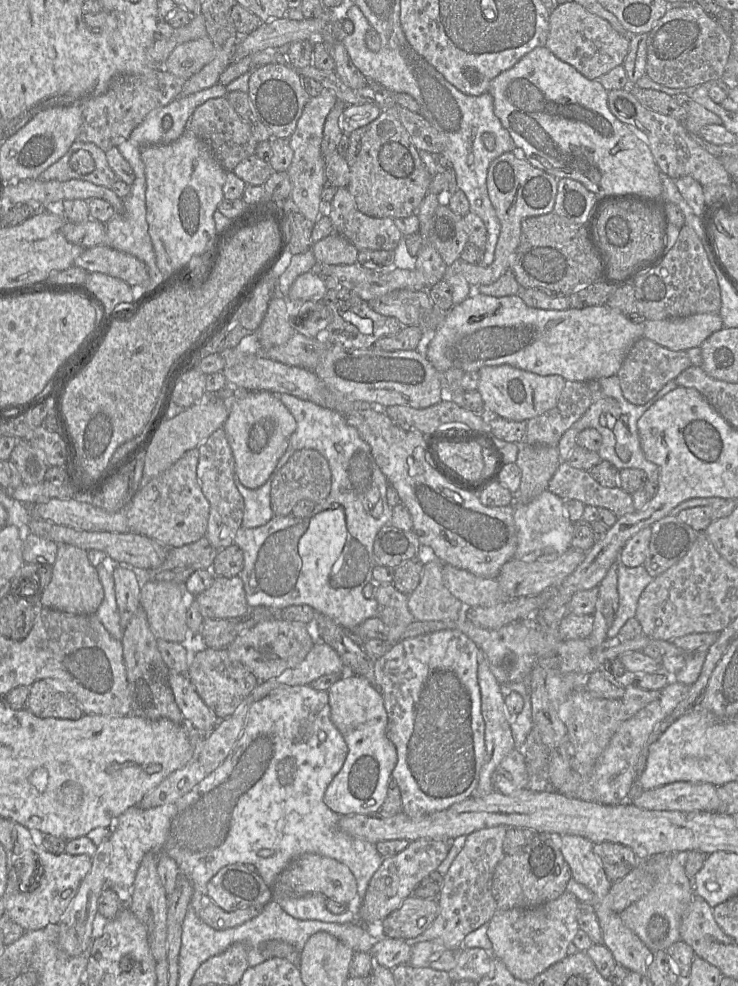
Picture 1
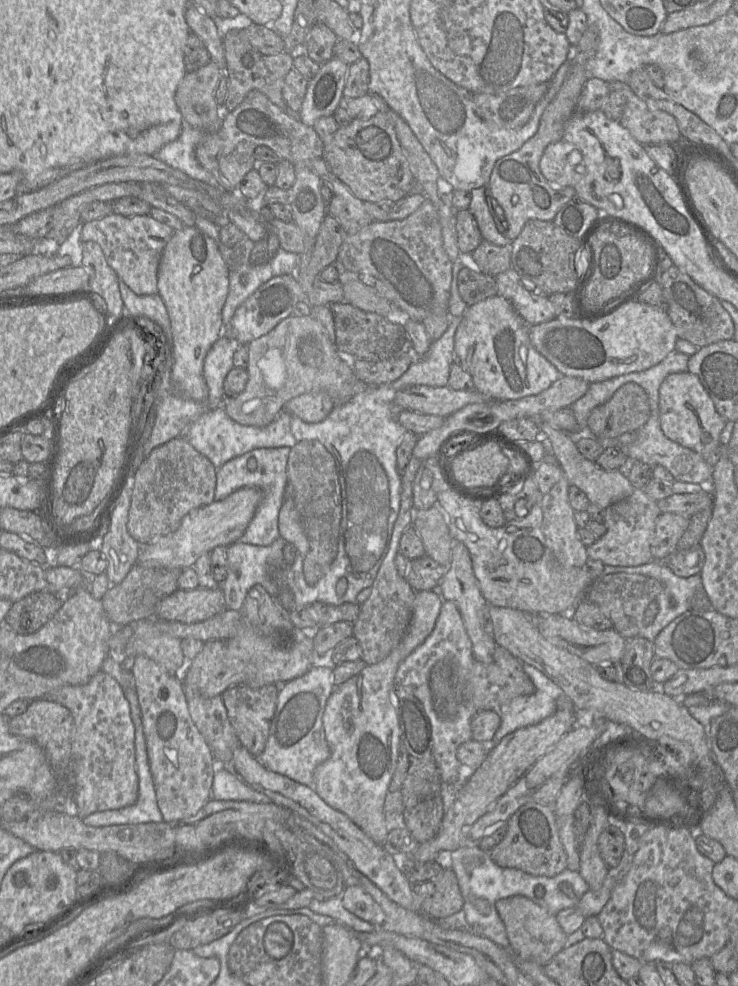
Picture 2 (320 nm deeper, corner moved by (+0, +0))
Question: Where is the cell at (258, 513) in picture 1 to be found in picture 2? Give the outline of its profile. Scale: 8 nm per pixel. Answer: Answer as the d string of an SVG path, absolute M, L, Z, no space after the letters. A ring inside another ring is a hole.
M280 447L280 448L258 448L249 451L241 456L235 457L220 468L216 469L216 487L214 493L214 500L219 501L226 498L228 495L242 487L259 487L263 491L263 499L258 505L252 520L247 526L243 535L239 538L237 542L259 545L259 546L269 546L276 539L280 537L278 528L278 518L282 507L282 503L285 499L286 487L287 487L287 464L291 448Z

